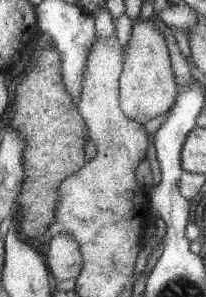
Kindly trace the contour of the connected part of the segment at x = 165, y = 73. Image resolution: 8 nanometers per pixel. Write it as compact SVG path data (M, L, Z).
M134 18L123 52L123 65L118 79L120 110L128 118L143 123L164 114L176 98L177 88L164 36L152 26L150 19Z

